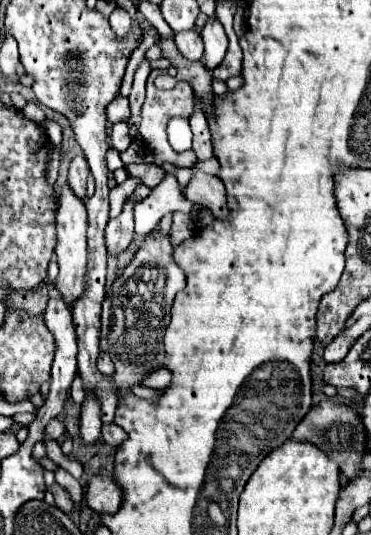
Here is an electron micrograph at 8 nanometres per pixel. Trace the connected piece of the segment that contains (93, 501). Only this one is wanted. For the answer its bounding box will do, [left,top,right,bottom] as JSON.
[87,476,123,514]

